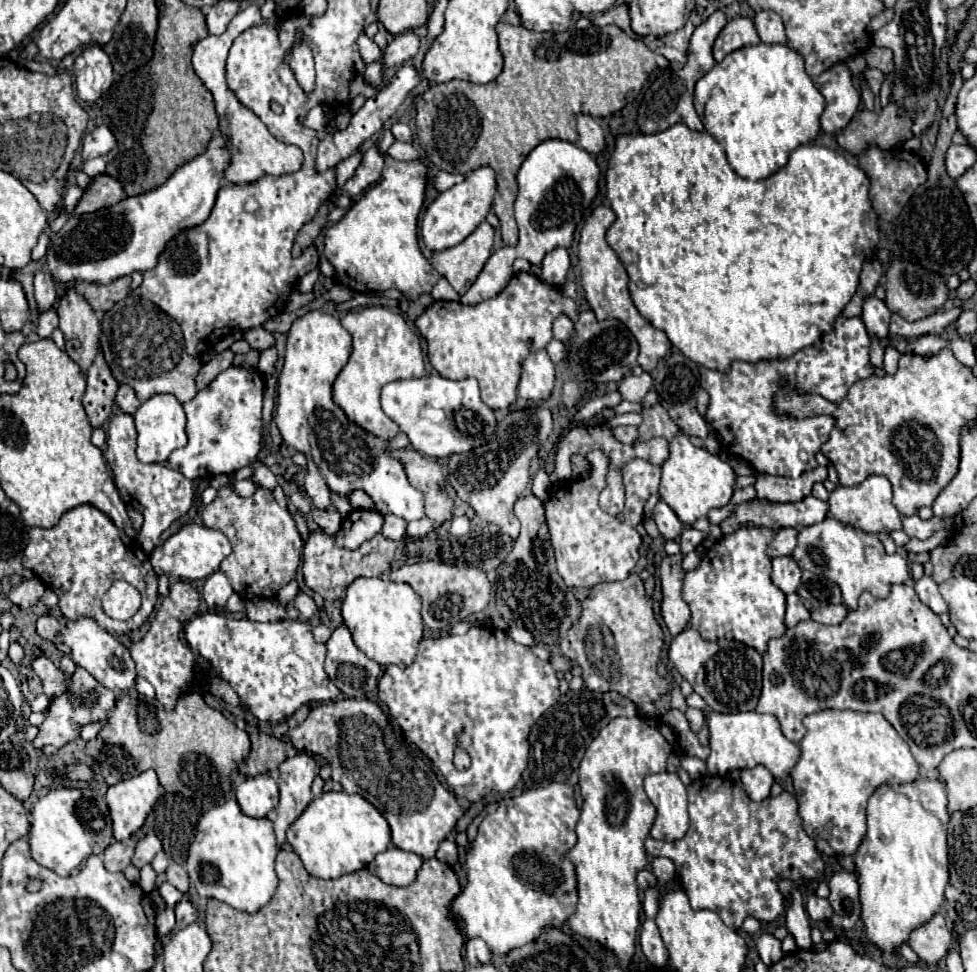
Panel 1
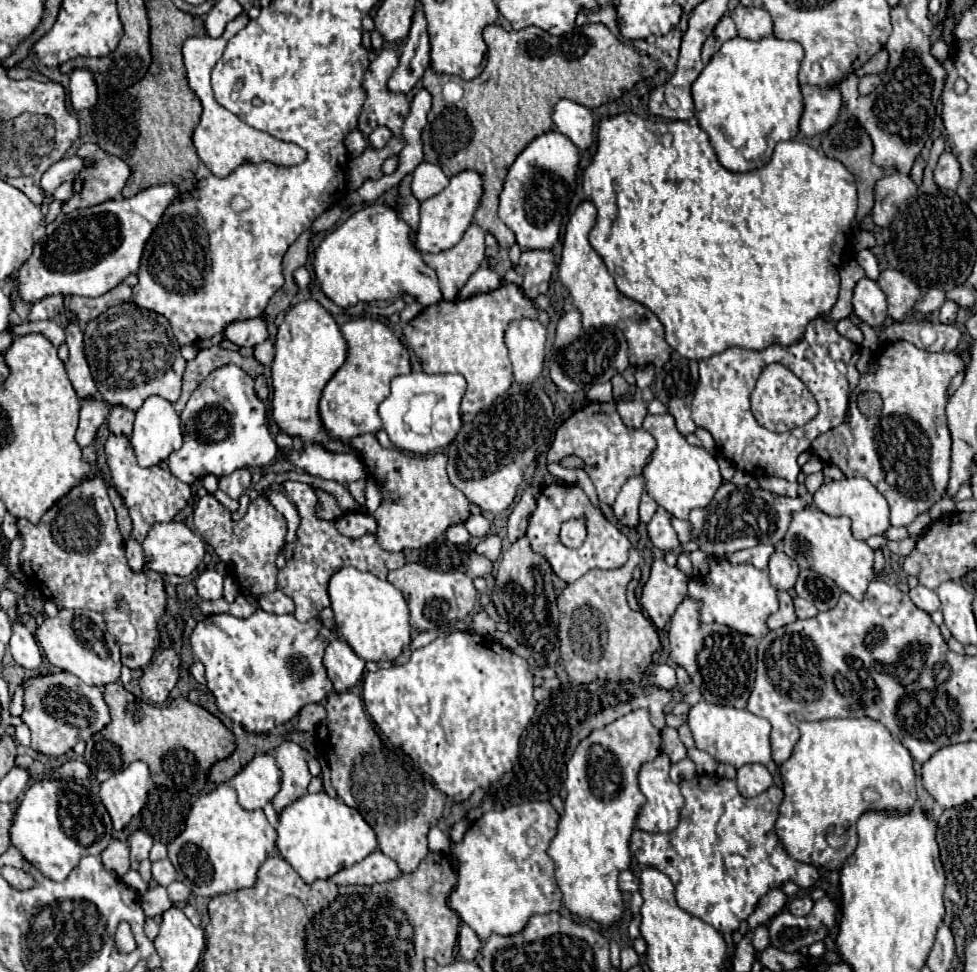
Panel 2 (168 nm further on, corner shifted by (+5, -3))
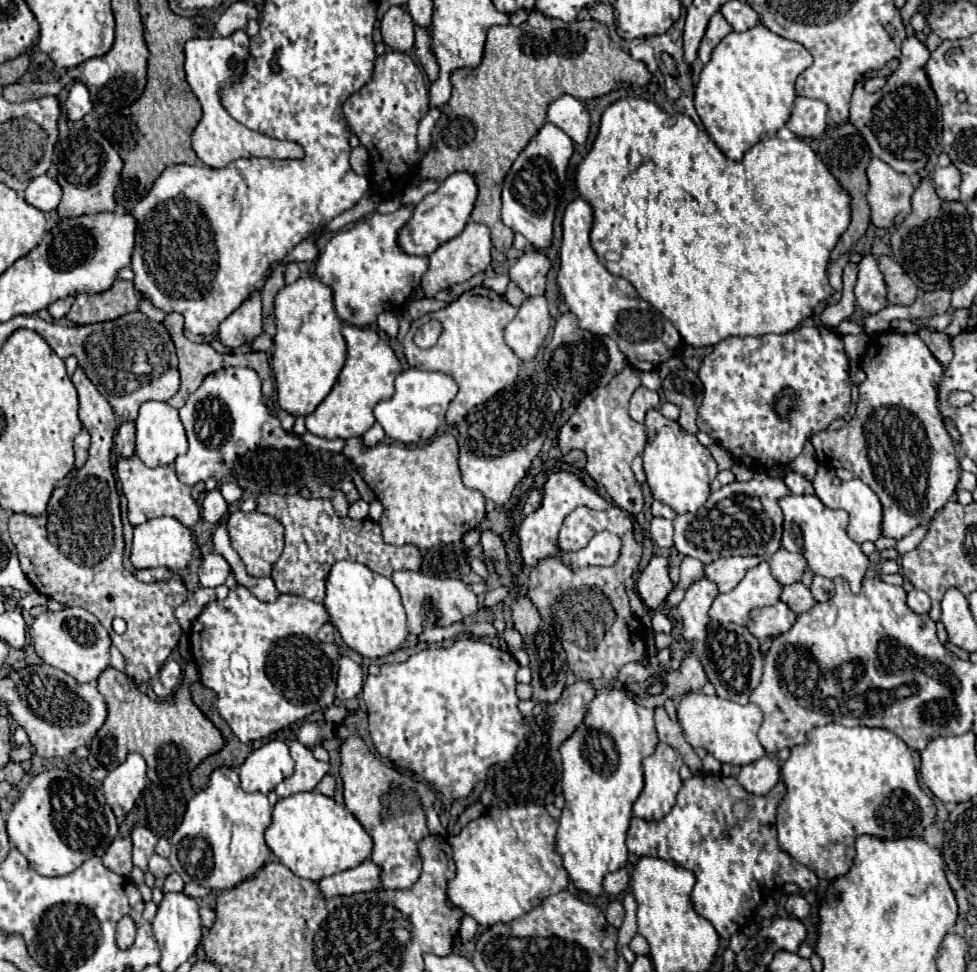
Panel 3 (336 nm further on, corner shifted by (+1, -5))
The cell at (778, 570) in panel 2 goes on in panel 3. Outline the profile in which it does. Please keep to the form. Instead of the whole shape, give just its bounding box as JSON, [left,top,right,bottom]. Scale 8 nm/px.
[770,547,806,585]

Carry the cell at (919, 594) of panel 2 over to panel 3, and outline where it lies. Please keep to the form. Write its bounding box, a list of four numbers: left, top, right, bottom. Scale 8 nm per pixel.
[908,591,930,613]

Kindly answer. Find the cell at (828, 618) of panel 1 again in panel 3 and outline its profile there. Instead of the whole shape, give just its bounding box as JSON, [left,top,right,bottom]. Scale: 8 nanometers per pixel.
[780,583,814,615]

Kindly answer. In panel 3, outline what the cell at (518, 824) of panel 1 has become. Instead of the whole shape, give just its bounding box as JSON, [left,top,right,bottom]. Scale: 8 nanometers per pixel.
[448,805,568,929]

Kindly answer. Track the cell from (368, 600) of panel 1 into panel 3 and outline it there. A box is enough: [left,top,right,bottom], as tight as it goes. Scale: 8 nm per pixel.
[324,561,408,657]

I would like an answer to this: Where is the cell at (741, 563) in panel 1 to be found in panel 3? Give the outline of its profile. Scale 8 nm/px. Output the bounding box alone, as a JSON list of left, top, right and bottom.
[708,563,782,627]

